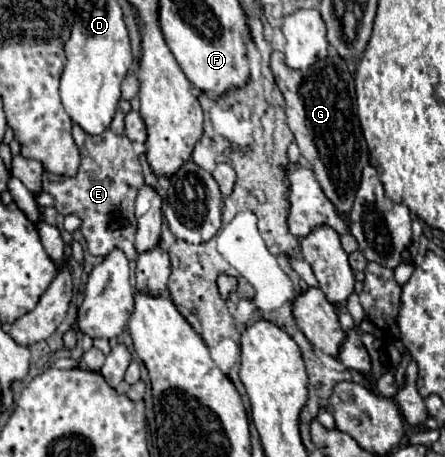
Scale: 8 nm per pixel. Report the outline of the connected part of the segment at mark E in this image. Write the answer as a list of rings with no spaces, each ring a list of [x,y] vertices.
[[[78,124],[72,126],[72,136],[82,154],[78,174],[74,178],[66,178],[44,172],[42,188],[54,196],[54,208],[62,216],[76,214],[82,220],[80,232],[94,256],[108,256],[114,248],[122,248],[128,260],[136,260],[138,252],[134,248],[134,240],[138,220],[134,214],[134,200],[144,184],[144,176],[140,158],[132,148],[132,140],[126,134],[114,134],[110,128],[98,136],[90,136],[88,132],[82,132]]]

